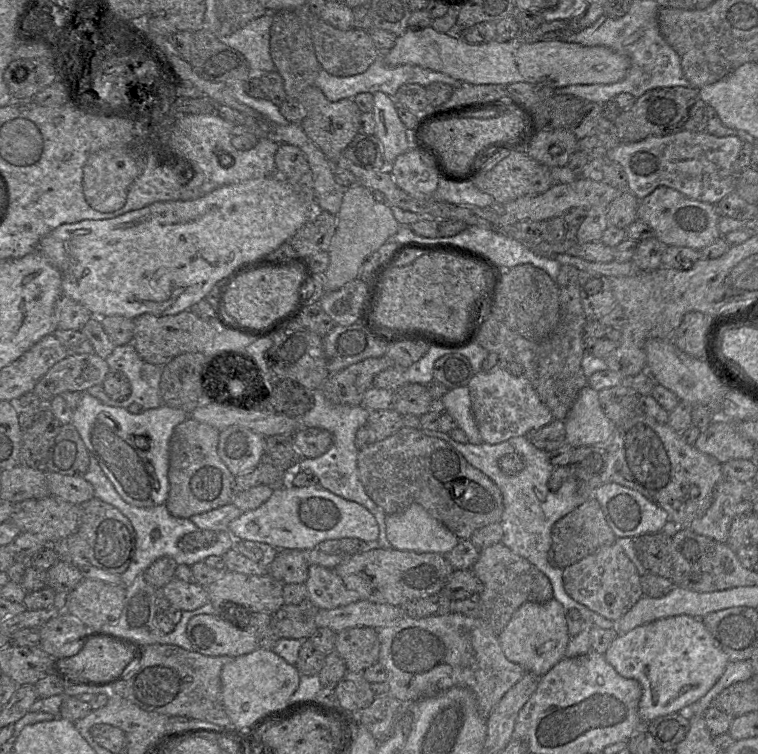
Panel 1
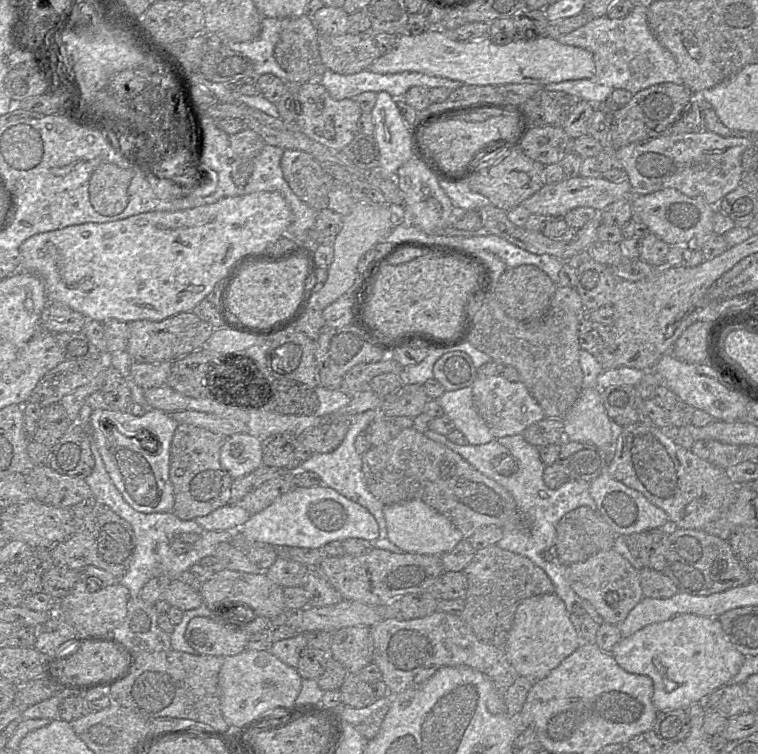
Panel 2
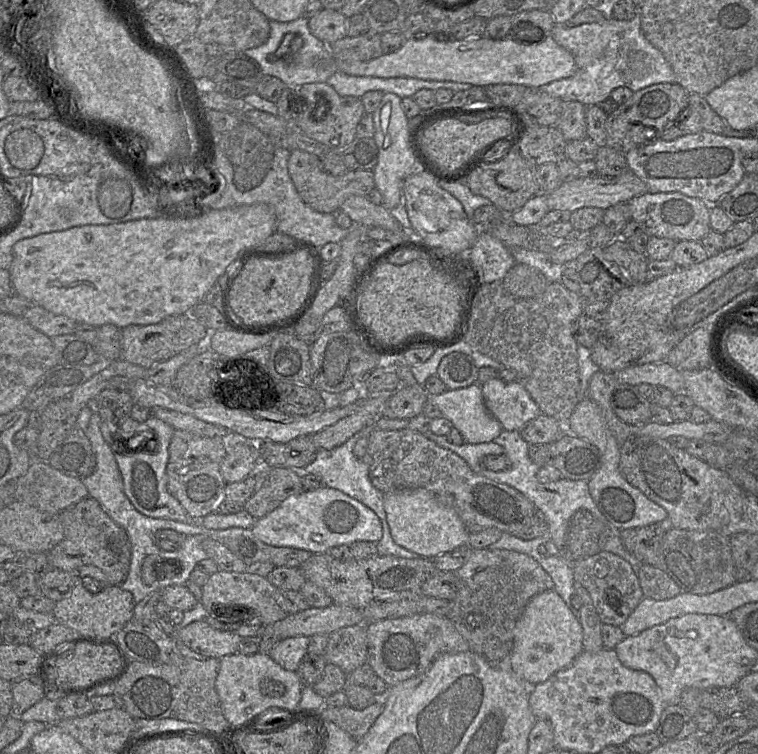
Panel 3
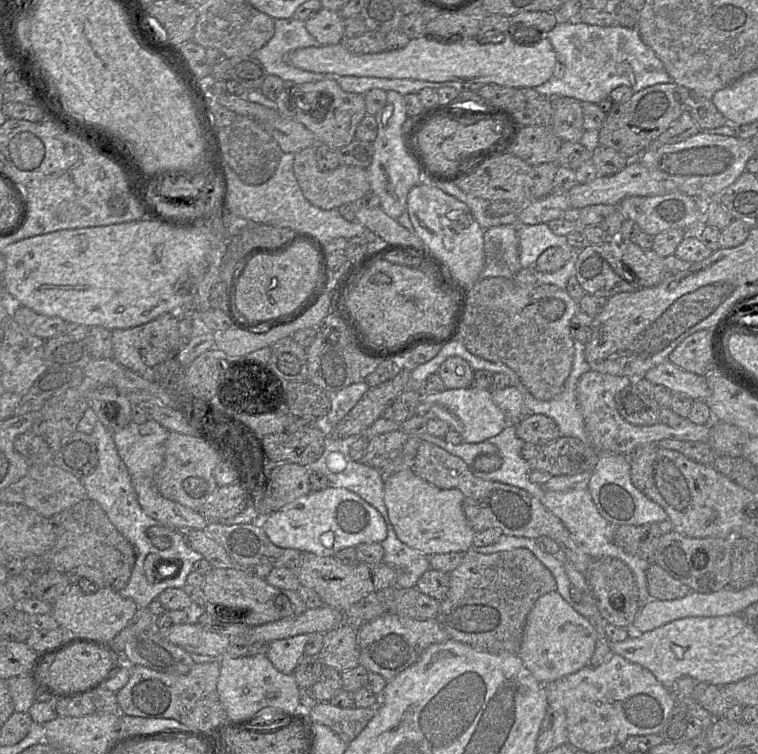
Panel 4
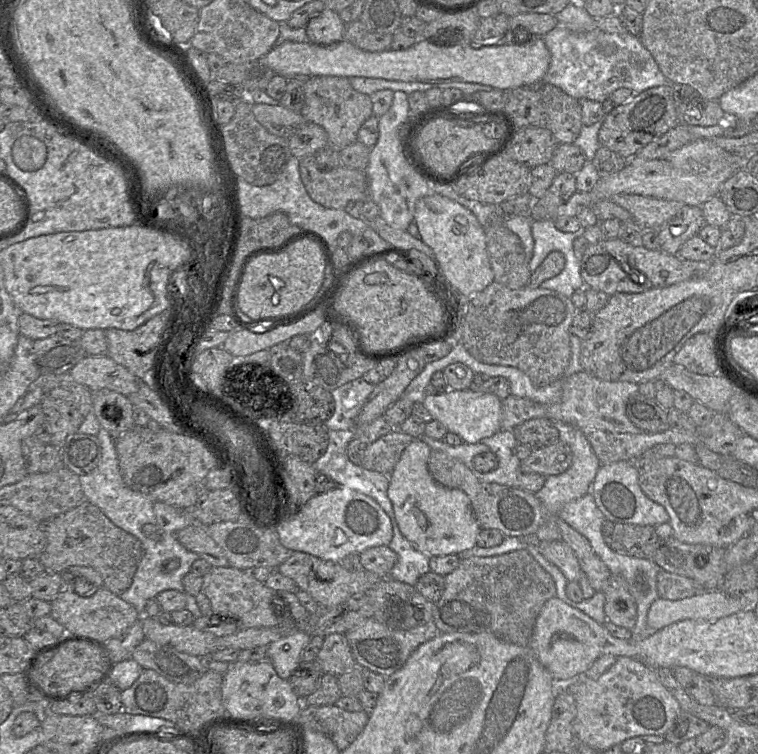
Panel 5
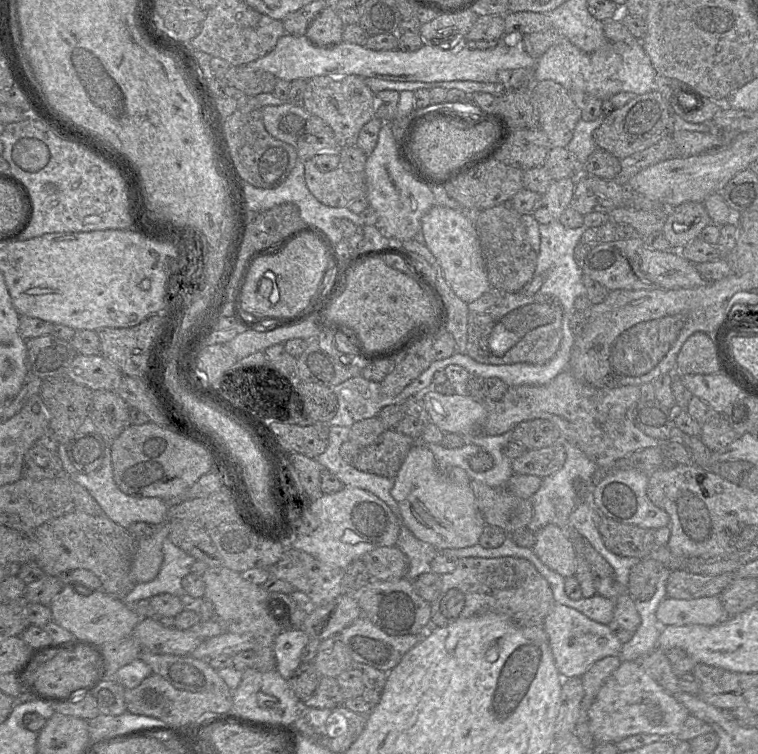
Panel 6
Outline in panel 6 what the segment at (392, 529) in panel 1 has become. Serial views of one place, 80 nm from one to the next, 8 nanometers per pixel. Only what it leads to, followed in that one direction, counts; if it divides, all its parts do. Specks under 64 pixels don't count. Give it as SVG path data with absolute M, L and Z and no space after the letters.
M417 443L406 455L391 490L404 523L421 541L437 550L465 548L479 542L486 523L480 513L470 478L460 467L439 464L425 443Z

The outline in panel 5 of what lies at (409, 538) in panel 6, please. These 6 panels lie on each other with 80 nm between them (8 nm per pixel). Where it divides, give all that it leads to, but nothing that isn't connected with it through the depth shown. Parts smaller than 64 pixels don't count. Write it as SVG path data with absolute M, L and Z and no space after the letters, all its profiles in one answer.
M390 520L393 537L388 546L398 555L397 563L390 572L390 578L414 586L422 575L431 571L430 557L403 536L396 520Z

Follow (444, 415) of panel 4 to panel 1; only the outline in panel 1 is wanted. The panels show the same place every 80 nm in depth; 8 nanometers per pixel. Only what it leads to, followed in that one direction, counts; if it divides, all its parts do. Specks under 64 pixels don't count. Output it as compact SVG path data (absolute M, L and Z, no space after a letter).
M468 387L450 388L441 400L447 413L456 420L457 426L466 434L468 442L475 445L483 443L472 413Z

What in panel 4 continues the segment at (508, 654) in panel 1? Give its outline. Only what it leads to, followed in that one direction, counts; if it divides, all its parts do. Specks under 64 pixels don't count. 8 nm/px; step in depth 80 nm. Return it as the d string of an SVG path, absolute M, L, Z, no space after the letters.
M552 591L540 596L530 611L517 655L534 678L545 685L588 666L595 651L596 641L597 633L591 622L576 612L557 591Z

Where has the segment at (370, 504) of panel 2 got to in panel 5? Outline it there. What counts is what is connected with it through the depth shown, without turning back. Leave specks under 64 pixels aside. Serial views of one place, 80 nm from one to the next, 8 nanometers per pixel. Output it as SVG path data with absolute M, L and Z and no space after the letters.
M354 428L329 430L329 443L325 452L312 463L316 472L323 472L329 475L340 487L347 487L370 496L378 502L390 519L396 520L393 504L387 494L389 474L366 469L348 458L347 445L354 437Z

